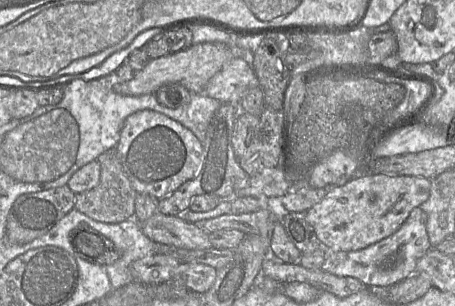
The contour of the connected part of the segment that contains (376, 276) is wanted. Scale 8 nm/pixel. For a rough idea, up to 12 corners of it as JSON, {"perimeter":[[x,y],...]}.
{"perimeter":[[415,207],[390,236],[356,251],[327,251],[321,269],[366,287],[416,272],[431,249]]}

